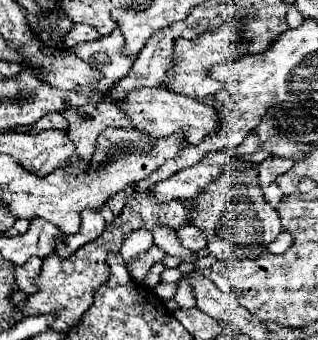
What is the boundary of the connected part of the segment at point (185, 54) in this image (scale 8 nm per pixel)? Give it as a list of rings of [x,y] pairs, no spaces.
[[[224,24],[222,28],[218,28],[214,32],[206,32],[206,34],[198,36],[196,40],[184,40],[184,38],[176,40],[174,54],[172,54],[174,66],[172,66],[172,72],[168,72],[170,82],[160,84],[160,86],[168,88],[168,90],[172,90],[176,94],[188,96],[188,98],[206,98],[206,96],[214,94],[222,84],[218,84],[216,80],[208,78],[208,72],[210,72],[212,66],[216,66],[220,62],[226,62],[230,58],[230,52],[232,52],[230,40],[238,38],[238,34],[230,26],[232,24]]]

